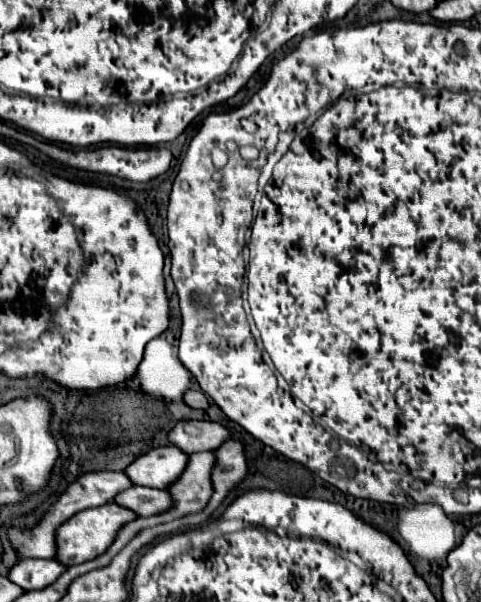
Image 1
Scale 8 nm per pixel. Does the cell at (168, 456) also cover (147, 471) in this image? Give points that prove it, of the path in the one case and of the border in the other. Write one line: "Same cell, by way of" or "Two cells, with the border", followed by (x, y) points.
Same cell, by way of (162, 466)

